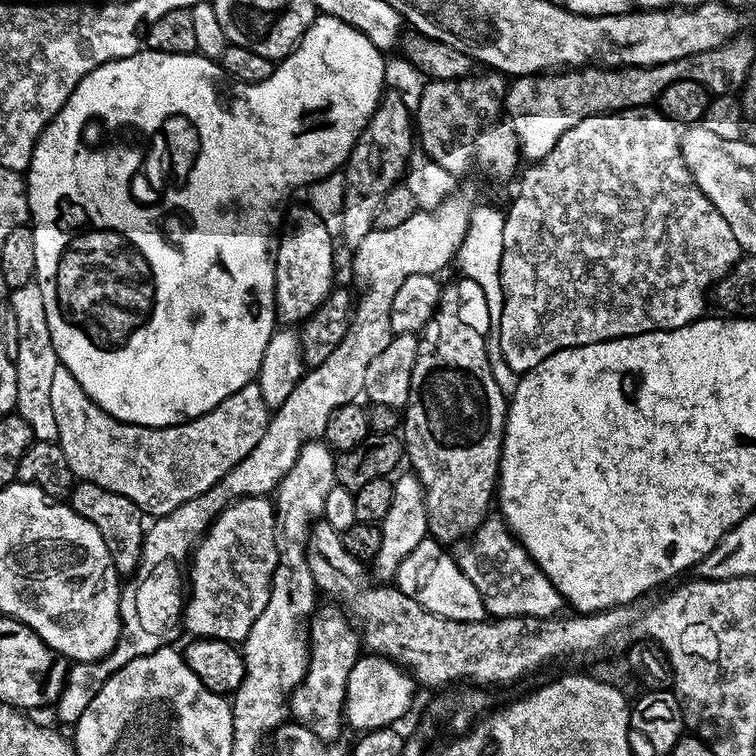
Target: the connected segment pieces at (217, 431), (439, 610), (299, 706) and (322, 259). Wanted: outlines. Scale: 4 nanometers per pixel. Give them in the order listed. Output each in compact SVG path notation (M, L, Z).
M63 366L54 370L50 407L54 410L54 419L58 421L58 443L66 456L66 462L70 462L73 477L80 482L94 482L114 494L122 494L122 498L130 498L130 502L134 502L141 512L152 518L170 514L182 506L182 502L190 502L190 498L220 483L234 466L238 466L238 462L246 459L254 446L258 446L258 438L262 438L262 434L268 431L270 419L266 398L262 398L259 383L253 382L230 394L230 398L214 406L214 410L184 424L175 424L169 428L127 424L99 408L90 394L78 386L78 378L74 378L74 374L70 374L70 370Z
M425 538L406 554L404 561L398 566L394 577L395 587L402 590L418 606L430 610L430 614L438 614L442 618L450 618L458 622L478 622L485 619L486 611L482 594L474 588L474 582L462 574L455 555L445 545L436 540Z
M321 607L311 625L308 669L304 681L292 691L290 701L291 715L325 742L333 742L339 738L340 731L345 731L346 686L356 660L362 655L361 633L339 607L331 607Z
M310 206L296 208L292 212L292 221L279 233L278 243L274 248L276 257L276 319L284 326L299 326L309 320L326 302L332 293L336 276L336 256L332 253L334 238L330 230L326 230L326 222L318 218L318 214Z

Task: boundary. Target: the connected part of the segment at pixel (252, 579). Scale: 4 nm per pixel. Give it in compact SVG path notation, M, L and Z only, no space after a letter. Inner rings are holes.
M242 496L221 510L207 532L200 537L191 557L190 591L186 596L182 628L189 637L201 640L242 642L250 634L258 614L266 610L272 589L272 575L280 557L278 513L268 496Z

